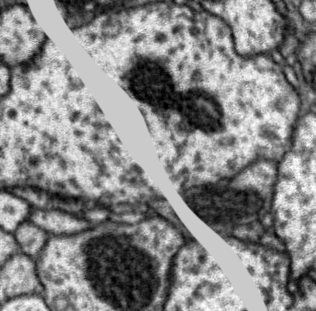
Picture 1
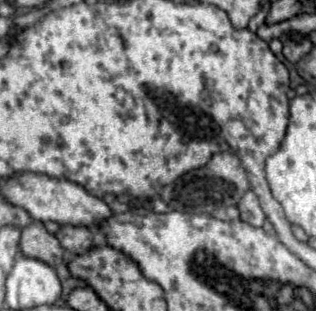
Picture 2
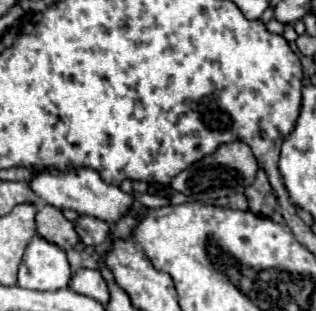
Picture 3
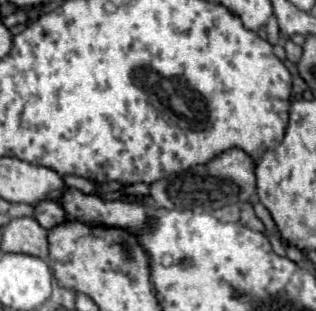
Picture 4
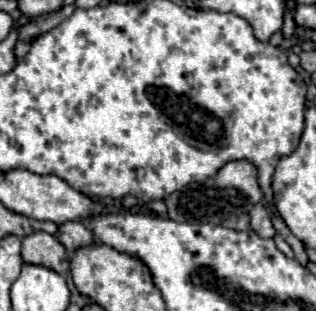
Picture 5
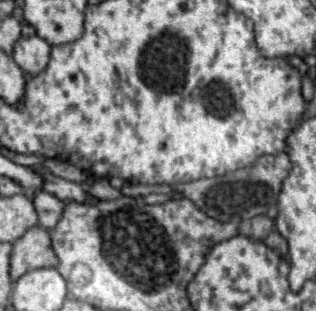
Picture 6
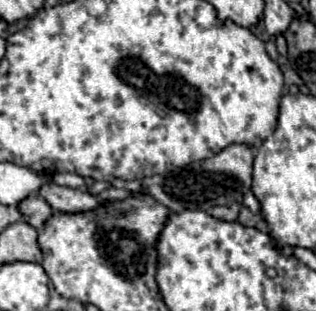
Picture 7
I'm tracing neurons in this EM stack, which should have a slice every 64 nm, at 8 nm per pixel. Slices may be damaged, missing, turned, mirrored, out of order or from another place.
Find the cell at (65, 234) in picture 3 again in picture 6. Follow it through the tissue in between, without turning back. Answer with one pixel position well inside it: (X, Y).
(33, 251)

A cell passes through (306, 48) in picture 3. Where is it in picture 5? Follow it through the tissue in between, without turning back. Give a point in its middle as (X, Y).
(311, 62)

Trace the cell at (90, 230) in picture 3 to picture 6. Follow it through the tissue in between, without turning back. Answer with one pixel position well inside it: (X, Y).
(49, 208)

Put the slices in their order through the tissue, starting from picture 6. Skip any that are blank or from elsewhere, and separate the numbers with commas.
6, 1, 7, 4, 5, 2, 3

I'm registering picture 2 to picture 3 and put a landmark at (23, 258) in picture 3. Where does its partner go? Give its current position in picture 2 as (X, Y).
(12, 273)

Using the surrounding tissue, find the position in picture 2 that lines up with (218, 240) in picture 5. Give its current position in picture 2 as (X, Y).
(214, 230)

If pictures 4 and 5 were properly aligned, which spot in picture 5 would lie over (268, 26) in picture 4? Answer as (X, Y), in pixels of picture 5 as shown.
(282, 39)

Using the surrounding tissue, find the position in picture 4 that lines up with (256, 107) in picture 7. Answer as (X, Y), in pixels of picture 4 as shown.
(263, 113)

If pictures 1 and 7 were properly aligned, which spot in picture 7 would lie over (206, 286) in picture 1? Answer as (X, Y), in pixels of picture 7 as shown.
(203, 258)

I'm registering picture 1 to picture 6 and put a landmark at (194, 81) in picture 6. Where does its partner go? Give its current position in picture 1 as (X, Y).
(180, 92)

